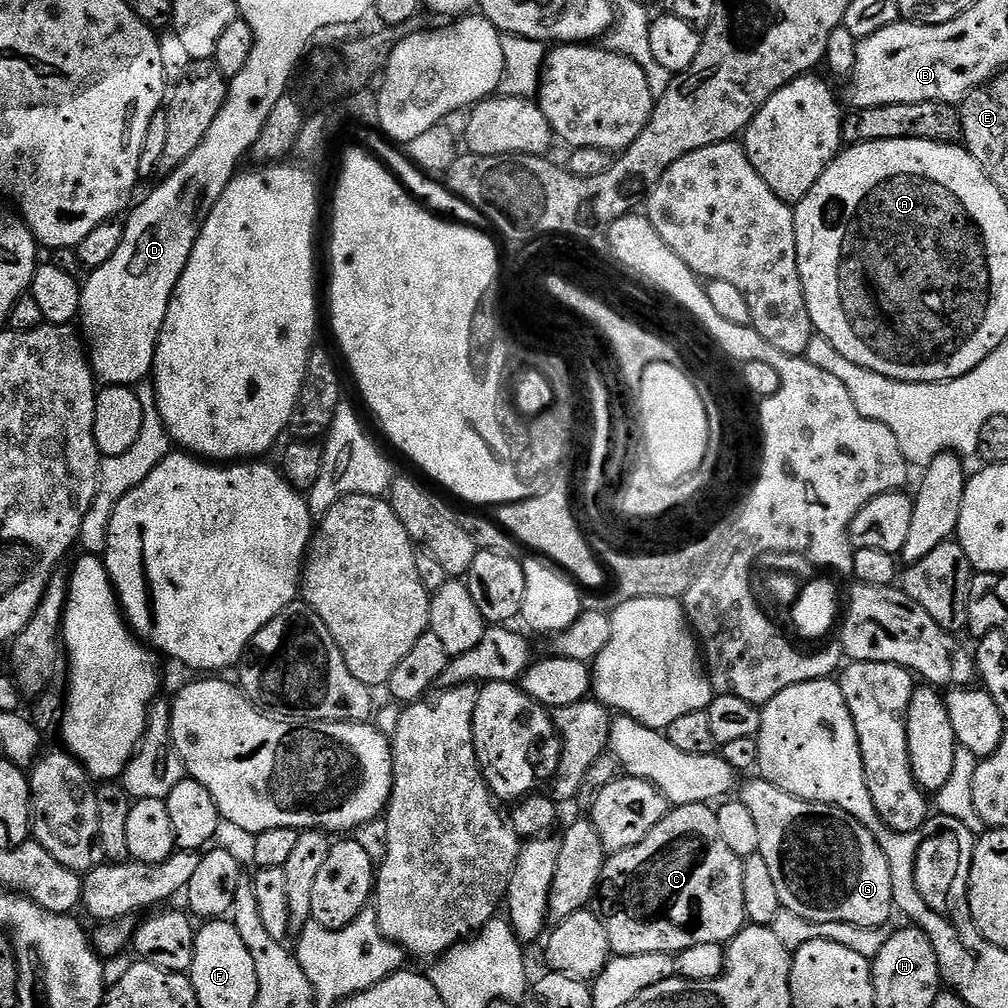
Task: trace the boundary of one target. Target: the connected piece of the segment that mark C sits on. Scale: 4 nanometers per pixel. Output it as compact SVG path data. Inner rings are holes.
M678 804L675 805L638 846L630 846L630 850L613 852L604 861L604 869L600 875L600 884L596 888L594 897L594 911L596 917L606 926L606 934L610 938L610 946L617 956L633 956L634 954L658 954L659 952L670 952L679 954L685 952L690 946L706 946L707 944L727 945L746 926L748 915L746 914L746 897L742 894L742 866L744 861L734 850L726 846L722 838L716 808L707 804Z

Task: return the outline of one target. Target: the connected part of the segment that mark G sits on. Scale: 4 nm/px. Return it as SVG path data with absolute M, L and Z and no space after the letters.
M763 778L748 780L739 789L738 798L750 810L758 826L759 855L766 857L772 865L770 874L778 890L783 911L793 912L810 922L846 922L854 926L883 929L884 923L894 913L894 893L890 866L886 854L878 842L846 810L833 804L815 804L802 798L794 798L778 790Z

